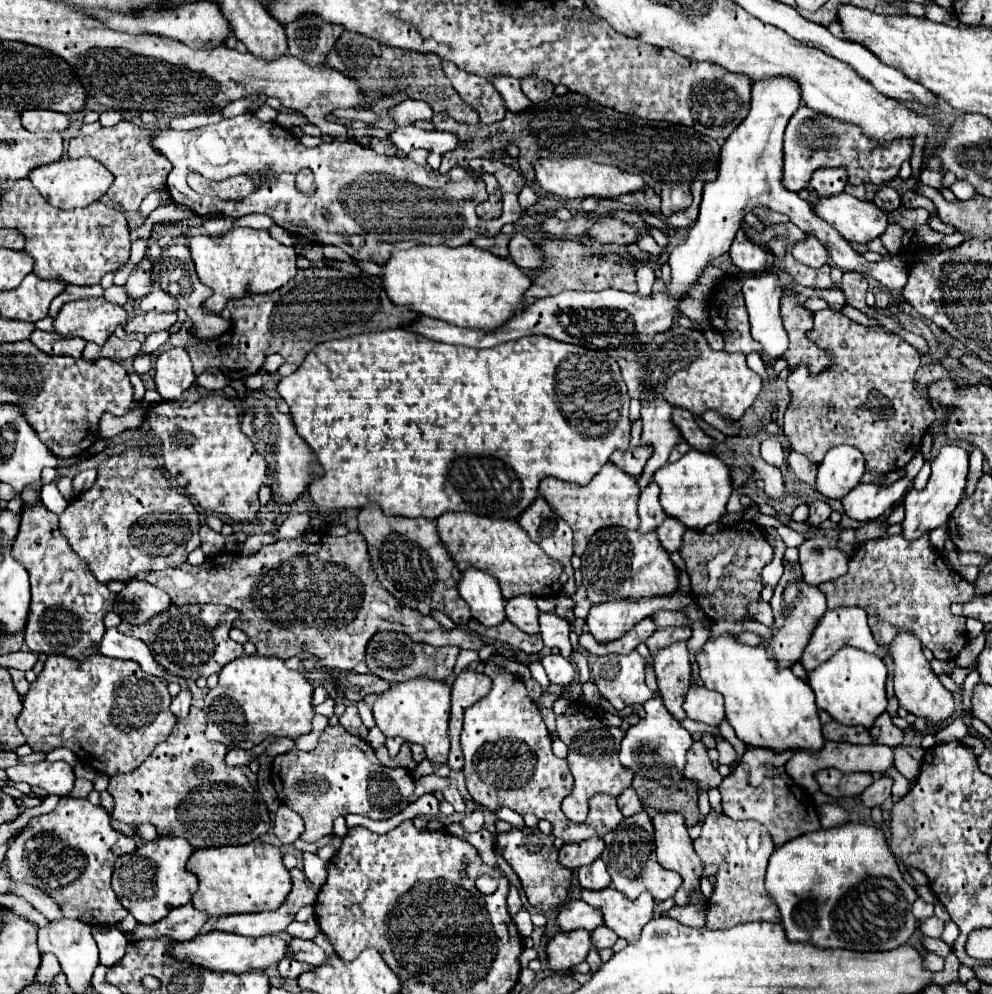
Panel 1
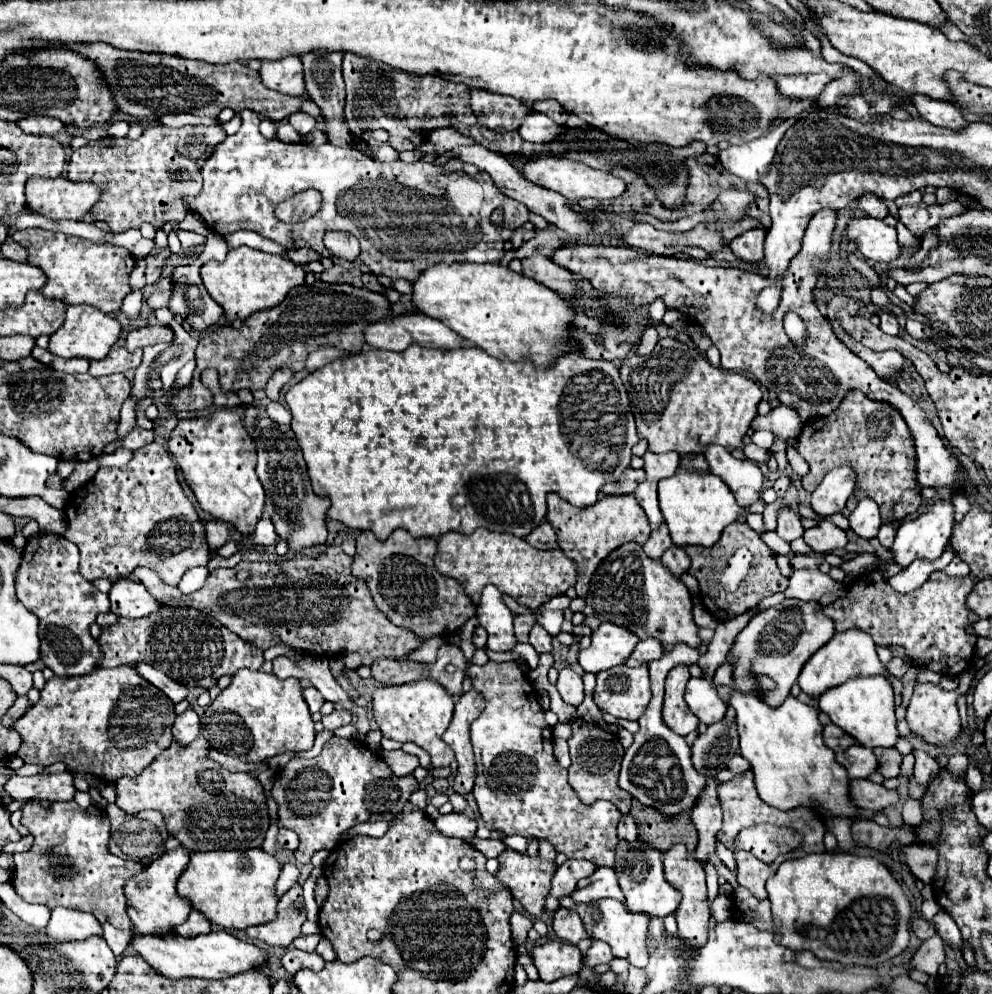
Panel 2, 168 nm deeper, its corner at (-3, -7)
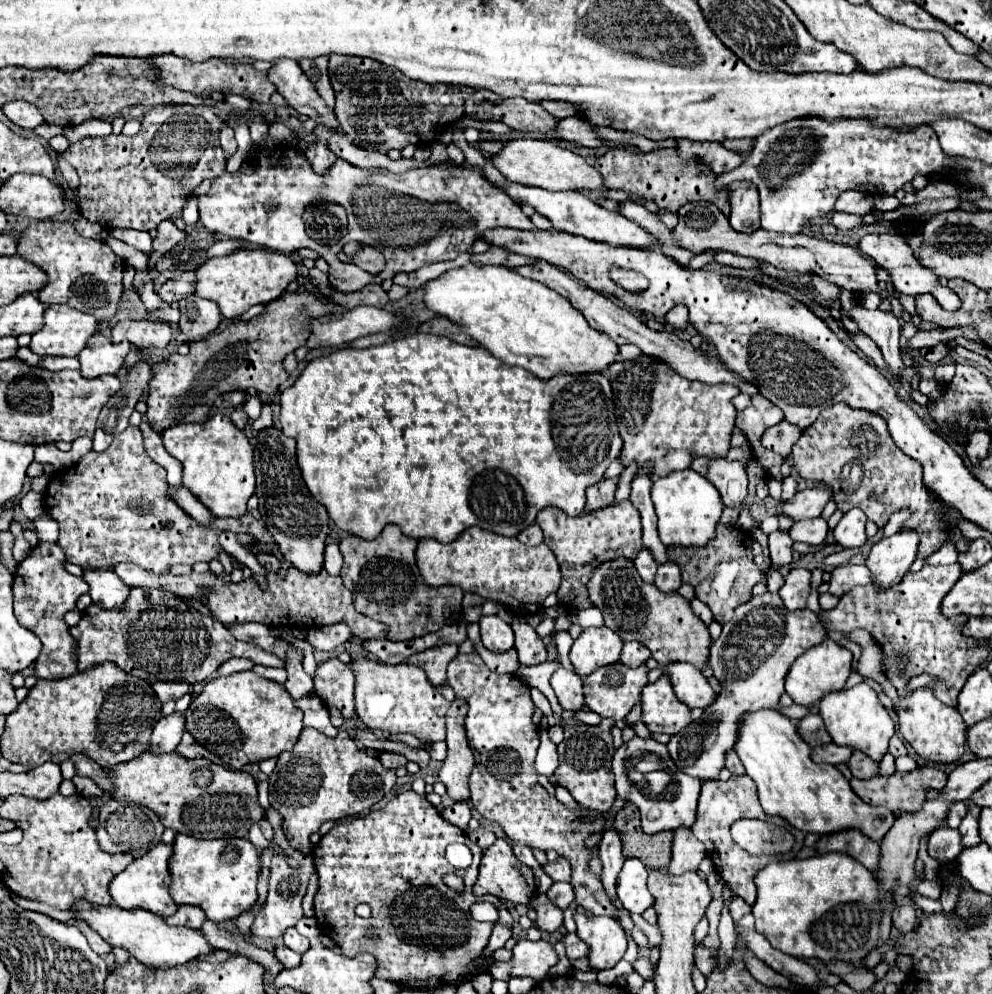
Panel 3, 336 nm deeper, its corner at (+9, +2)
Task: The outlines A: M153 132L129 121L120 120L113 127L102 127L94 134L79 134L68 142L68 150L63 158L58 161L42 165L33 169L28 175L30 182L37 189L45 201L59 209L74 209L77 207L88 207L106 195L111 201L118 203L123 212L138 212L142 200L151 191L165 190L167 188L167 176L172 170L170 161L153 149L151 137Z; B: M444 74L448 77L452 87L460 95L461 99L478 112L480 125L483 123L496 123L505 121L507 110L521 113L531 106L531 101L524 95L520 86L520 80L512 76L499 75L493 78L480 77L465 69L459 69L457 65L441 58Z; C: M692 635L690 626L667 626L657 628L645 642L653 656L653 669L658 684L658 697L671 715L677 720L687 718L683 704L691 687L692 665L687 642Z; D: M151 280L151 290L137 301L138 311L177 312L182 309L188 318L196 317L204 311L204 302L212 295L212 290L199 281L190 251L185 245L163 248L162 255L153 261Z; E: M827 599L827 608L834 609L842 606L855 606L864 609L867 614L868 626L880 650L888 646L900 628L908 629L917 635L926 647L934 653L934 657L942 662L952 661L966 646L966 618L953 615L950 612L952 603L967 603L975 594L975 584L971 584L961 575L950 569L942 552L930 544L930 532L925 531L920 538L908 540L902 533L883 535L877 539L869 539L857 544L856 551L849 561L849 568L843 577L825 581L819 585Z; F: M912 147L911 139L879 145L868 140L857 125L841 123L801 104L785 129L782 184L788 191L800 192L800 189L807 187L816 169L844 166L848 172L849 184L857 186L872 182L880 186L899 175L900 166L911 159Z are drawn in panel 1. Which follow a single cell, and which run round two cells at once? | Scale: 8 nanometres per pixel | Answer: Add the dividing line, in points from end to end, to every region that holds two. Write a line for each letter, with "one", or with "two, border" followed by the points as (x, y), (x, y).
A: two, border (64, 156), (88, 155), (96, 158), (113, 177), (107, 193)
B: two, border (489, 78), (499, 94), (507, 109)
C: two, border (686, 642), (676, 640), (660, 648), (653, 656)
D: one
E: one
F: one

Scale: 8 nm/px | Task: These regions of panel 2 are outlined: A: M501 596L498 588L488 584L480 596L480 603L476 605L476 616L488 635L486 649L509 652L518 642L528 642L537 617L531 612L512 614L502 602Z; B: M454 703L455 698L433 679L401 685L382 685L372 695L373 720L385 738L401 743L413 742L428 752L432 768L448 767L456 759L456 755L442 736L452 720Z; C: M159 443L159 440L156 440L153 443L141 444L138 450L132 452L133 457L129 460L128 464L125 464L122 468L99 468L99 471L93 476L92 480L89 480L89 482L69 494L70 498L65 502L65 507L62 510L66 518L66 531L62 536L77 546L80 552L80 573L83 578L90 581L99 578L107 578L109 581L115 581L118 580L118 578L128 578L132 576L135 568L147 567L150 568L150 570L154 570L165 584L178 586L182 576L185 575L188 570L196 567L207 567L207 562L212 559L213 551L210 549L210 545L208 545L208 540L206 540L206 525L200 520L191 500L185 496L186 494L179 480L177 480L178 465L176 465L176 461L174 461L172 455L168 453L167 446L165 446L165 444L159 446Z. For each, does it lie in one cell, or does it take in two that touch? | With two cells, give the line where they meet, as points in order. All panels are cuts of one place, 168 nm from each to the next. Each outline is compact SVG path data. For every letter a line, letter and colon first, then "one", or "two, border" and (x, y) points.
A: two, border (514, 615), (513, 632), (518, 641)
B: one
C: one

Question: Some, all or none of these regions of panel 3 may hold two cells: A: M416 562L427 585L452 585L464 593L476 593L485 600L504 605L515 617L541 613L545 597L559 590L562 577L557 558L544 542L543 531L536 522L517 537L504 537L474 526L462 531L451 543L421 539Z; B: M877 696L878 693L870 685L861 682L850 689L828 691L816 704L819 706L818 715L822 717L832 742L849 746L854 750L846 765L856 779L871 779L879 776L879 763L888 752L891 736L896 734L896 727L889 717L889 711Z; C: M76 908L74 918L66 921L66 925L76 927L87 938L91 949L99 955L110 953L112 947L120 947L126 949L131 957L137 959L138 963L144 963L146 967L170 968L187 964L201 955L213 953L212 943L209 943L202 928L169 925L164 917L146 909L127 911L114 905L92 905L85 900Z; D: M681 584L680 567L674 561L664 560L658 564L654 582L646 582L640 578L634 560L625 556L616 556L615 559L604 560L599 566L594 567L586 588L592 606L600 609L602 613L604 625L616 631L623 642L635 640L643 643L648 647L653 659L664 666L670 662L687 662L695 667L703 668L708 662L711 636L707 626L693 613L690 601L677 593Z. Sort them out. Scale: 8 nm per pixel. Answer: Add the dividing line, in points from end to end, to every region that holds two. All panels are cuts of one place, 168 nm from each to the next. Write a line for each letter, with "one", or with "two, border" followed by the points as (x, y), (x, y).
A: two, border (516, 538), (528, 545), (536, 545), (543, 542)
B: two, border (854, 750), (860, 749), (879, 761)
C: two, border (74, 918), (82, 918), (112, 946)
D: two, border (654, 581), (663, 590), (677, 591)

